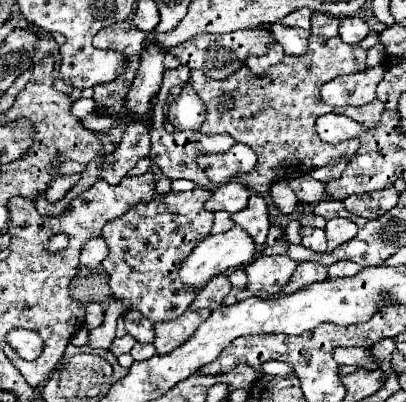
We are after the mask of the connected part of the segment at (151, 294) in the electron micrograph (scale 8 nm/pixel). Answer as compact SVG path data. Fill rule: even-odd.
M196 186L190 192L170 192L166 196L158 194L154 200L136 204L124 216L106 222L106 226L102 228L102 238L108 244L108 256L106 260L102 260L102 268L108 274L110 280L108 284L114 292L114 298L130 300L132 302L130 308L140 310L152 324L180 318L196 296L194 288L182 288L182 284L178 284L176 280L178 280L178 264L194 250L194 246L200 240L204 240L210 234L214 214L204 208L204 202L208 198L210 198L210 190L202 186Z

